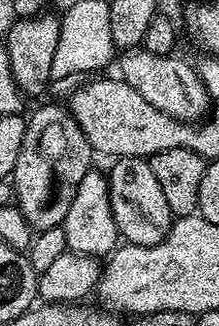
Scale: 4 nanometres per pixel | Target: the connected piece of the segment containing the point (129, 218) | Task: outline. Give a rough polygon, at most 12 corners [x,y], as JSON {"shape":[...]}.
{"shape":[[149,161],[108,171],[112,216],[131,246],[155,246],[172,215]]}

